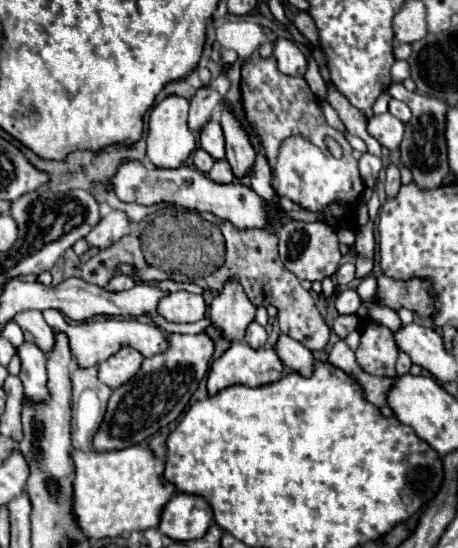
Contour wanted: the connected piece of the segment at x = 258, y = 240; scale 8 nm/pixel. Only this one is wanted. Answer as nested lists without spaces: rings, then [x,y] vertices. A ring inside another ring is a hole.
[[[237,230],[235,232],[223,232],[227,240],[227,260],[223,268],[213,272],[211,276],[199,280],[199,284],[207,284],[207,288],[219,292],[223,288],[223,282],[231,276],[239,276],[239,282],[243,284],[249,300],[255,306],[277,306],[279,310],[279,326],[281,332],[291,336],[293,340],[301,342],[309,350],[323,350],[323,346],[329,340],[329,328],[323,322],[321,314],[315,308],[315,302],[311,294],[301,286],[299,278],[289,272],[283,262],[279,262],[279,252],[277,252],[277,234],[271,230]]]

